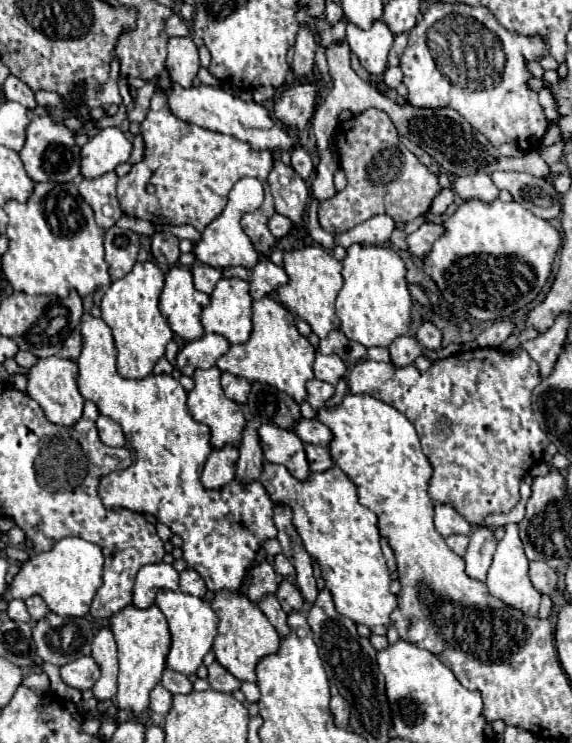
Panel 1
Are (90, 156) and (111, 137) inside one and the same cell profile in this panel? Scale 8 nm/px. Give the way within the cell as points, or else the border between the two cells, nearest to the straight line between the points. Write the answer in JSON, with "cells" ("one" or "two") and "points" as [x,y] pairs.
{"cells":"one","points":[[93,149]]}

